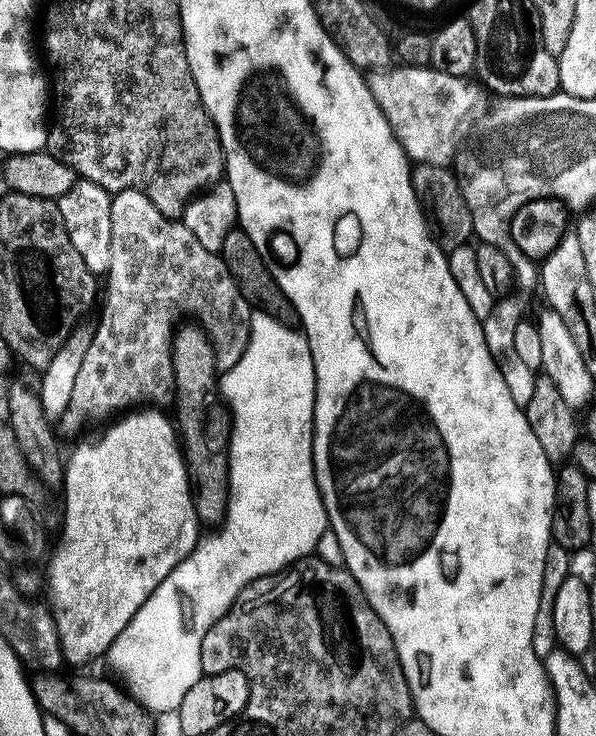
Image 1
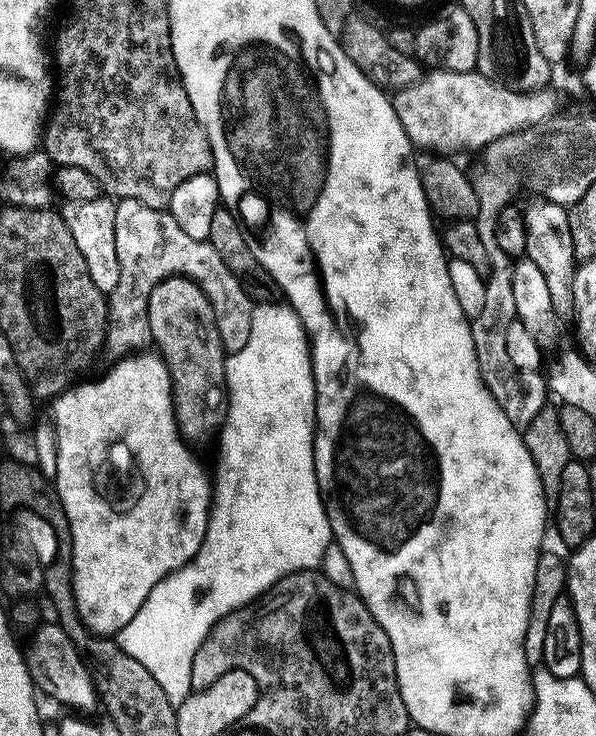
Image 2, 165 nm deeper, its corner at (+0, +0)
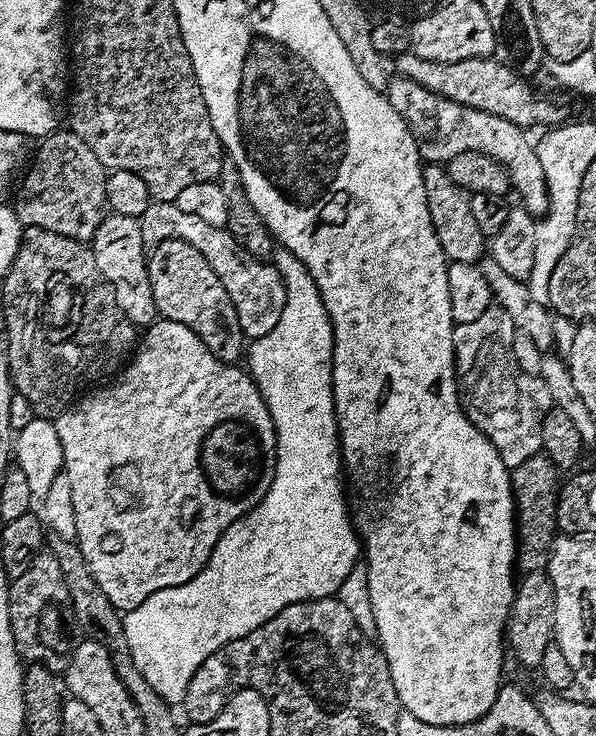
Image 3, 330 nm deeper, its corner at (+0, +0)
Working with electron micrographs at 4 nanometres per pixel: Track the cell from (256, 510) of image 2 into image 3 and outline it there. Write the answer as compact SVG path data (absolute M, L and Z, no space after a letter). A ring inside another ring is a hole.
M281 248L275 249L271 256L271 263L276 271L280 273L284 284L284 304L281 305L280 314L276 317L276 325L264 336L255 337L249 343L252 345L249 348L247 345L246 348L246 360L248 356L246 371L252 377L257 391L260 392L260 396L264 399L264 405L268 408L268 418L272 421L272 429L275 432L274 467L271 469L270 479L267 481L264 490L264 497L221 534L220 541L216 543L212 551L212 557L193 580L186 582L182 586L174 586L150 594L150 598L146 598L146 602L142 602L142 606L131 608L122 620L124 637L128 643L128 653L134 658L134 662L138 666L138 670L146 678L146 682L150 682L152 689L170 706L180 706L183 703L187 683L190 682L194 670L198 670L198 666L202 666L202 662L206 662L206 658L210 658L210 654L214 654L214 650L218 650L223 644L229 644L232 640L245 636L247 632L260 627L262 623L270 618L274 618L274 614L278 614L278 610L282 610L294 602L317 600L323 596L336 596L340 590L340 583L344 581L346 574L350 572L362 556L362 544L358 539L357 529L350 521L349 511L347 514L343 502L340 501L340 484L336 478L340 468L338 465L336 414L332 407L332 324L329 323L328 316L324 313L324 303L320 300L316 284L309 278L308 272L305 271L300 261L295 260L289 252Z

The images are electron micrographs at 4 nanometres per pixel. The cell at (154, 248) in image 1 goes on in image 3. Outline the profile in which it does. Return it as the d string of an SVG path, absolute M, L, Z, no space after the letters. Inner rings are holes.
M151 202L140 213L138 225L141 239L149 245L158 244L162 240L181 240L208 259L214 274L218 274L218 282L222 282L230 298L236 325L245 337L264 336L276 325L276 317L284 304L282 277L271 263L263 264L263 259L253 258L241 251L227 227L210 226L208 222L194 218L194 214L178 210L175 202Z

